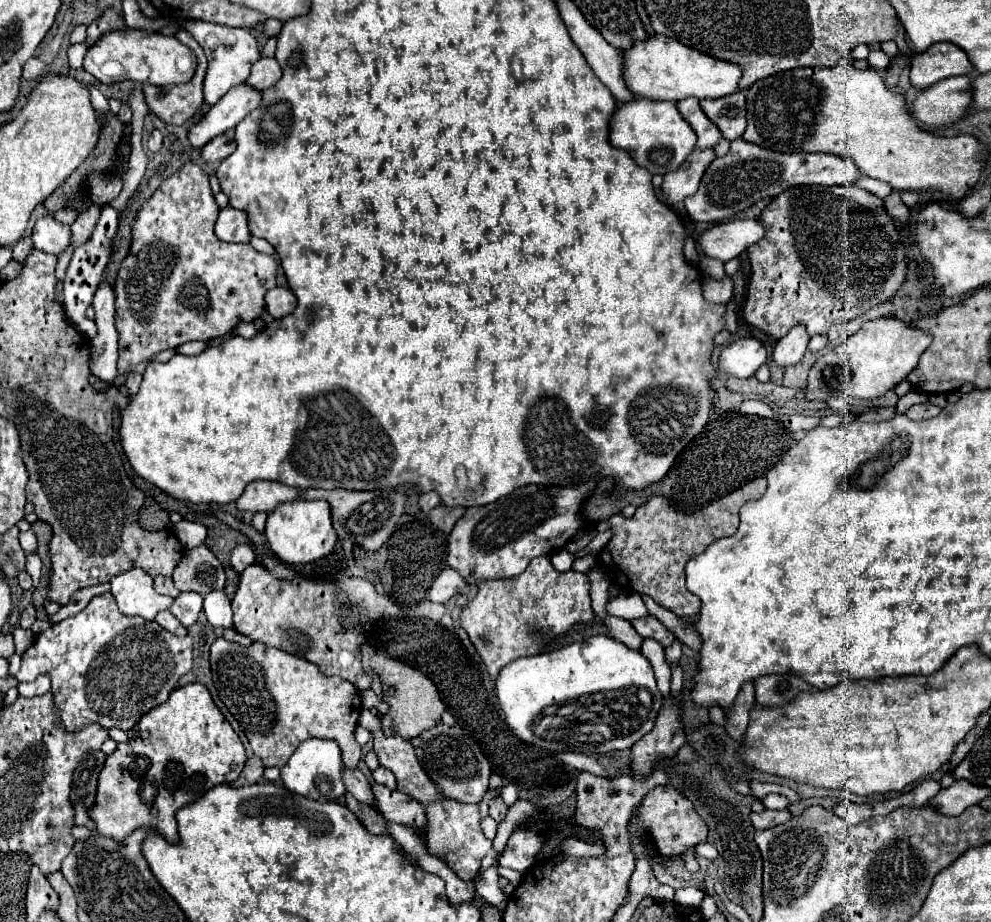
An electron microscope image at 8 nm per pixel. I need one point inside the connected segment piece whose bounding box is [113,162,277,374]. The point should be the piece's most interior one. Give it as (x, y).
(179, 282)

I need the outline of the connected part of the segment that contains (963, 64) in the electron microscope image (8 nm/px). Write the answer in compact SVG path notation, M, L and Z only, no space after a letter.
M937 42L925 52L913 54L911 84L915 88L925 88L931 86L931 82L939 82L947 76L969 74L971 70L973 64L959 46L951 42Z

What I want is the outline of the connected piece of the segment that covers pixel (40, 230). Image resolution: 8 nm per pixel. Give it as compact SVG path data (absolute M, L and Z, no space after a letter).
M45 214L37 218L33 226L33 246L41 252L61 254L69 246L71 230L67 224L61 224L53 218L53 214Z

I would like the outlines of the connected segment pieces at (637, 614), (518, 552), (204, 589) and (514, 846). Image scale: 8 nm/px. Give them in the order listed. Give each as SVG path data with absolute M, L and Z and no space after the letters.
M623 592L617 598L607 602L607 614L615 616L615 618L623 618L623 620L637 620L637 618L645 618L649 616L641 594L637 592Z
M595 480L581 484L581 486L573 486L573 488L525 486L521 490L515 490L511 496L503 496L501 500L493 504L479 506L479 508L467 508L449 536L447 566L457 570L465 578L465 582L471 586L483 580L501 580L501 578L513 578L521 574L533 558L561 550L585 526L585 522L581 520L579 508L583 500L587 498L589 490L593 490L593 486L595 486Z
M205 546L191 548L189 554L185 552L185 558L173 572L175 586L185 592L197 592L201 596L213 592L213 590L225 590L225 568L217 560L217 556Z
M519 828L509 838L509 850L501 856L499 864L517 872L529 870L533 866L535 856L543 850L545 836L539 830L525 830Z

